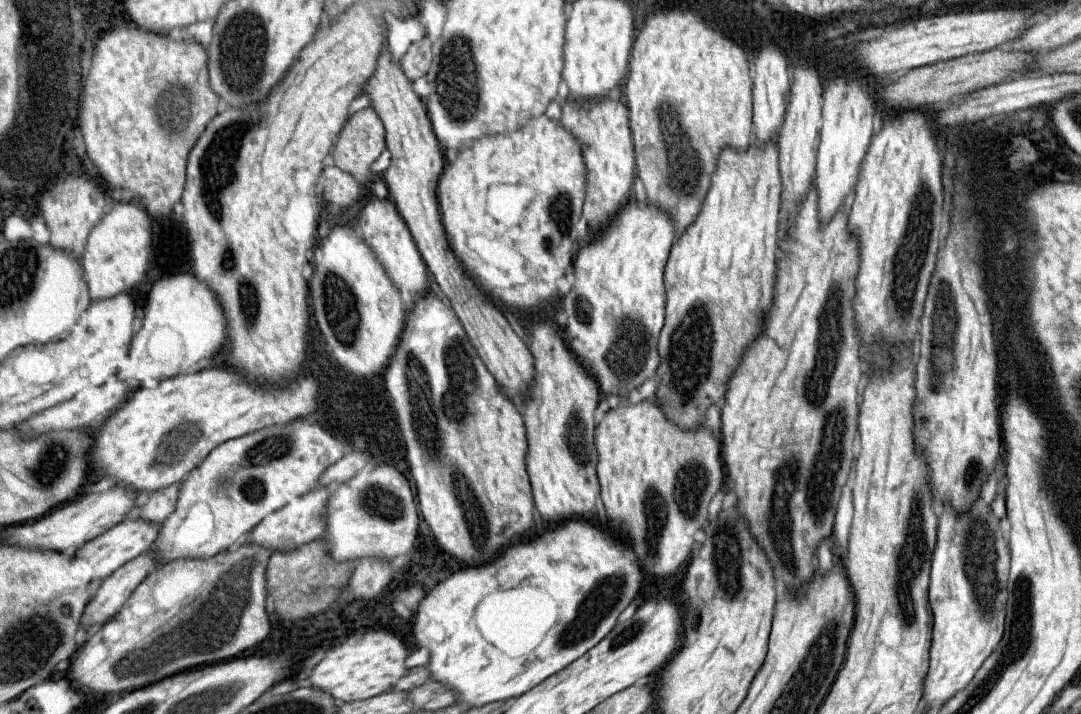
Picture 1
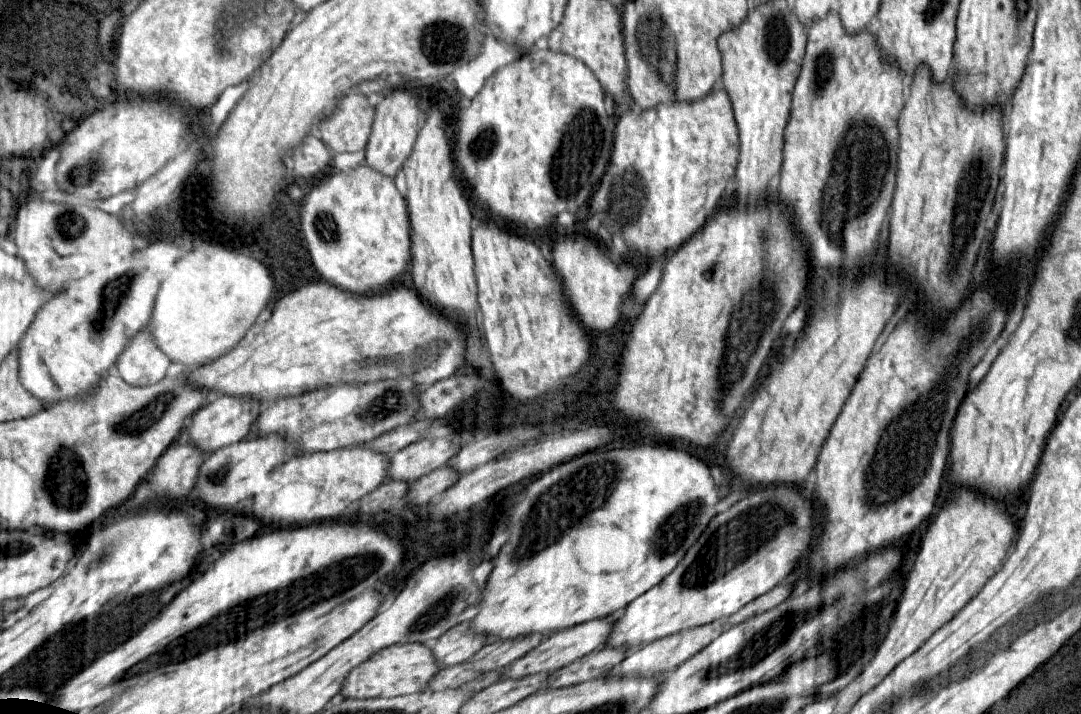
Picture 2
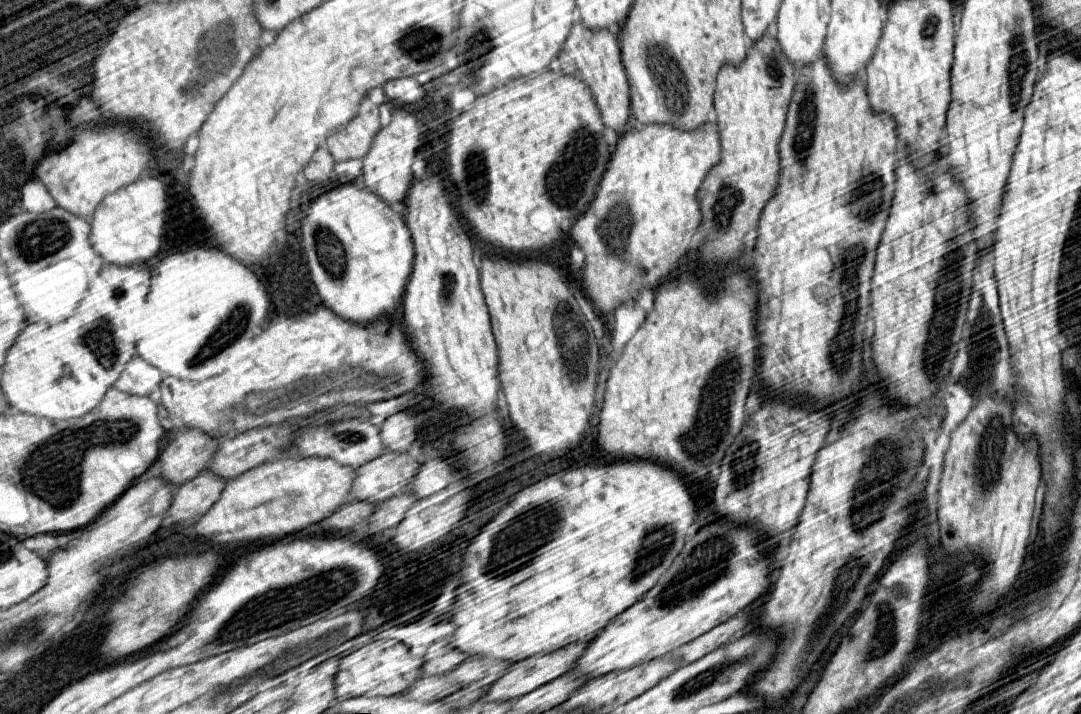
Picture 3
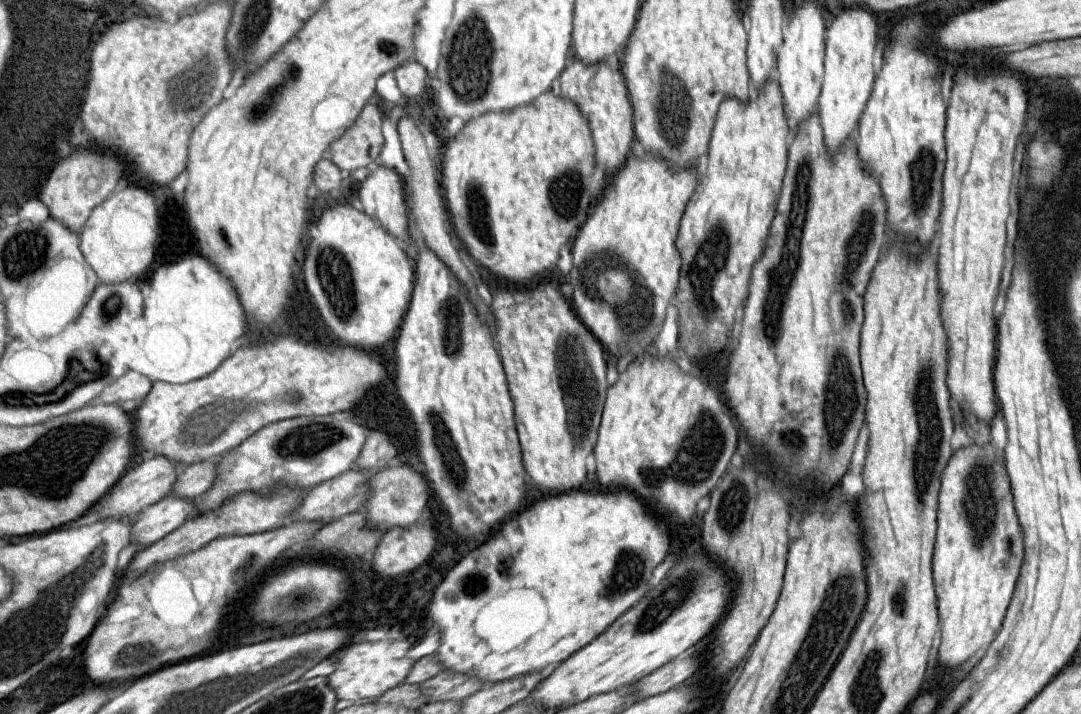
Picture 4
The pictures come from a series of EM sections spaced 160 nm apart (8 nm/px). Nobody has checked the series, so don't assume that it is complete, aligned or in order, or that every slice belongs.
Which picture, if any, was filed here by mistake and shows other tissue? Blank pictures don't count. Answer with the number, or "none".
none

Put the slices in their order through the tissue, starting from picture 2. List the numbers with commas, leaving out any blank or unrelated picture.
2, 3, 4, 1

